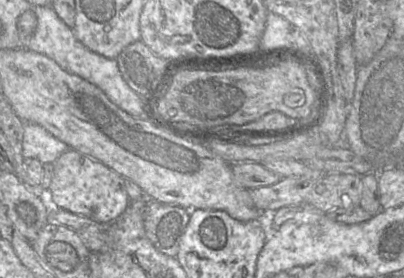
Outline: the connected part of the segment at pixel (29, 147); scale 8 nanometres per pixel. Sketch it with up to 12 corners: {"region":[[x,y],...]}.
{"region":[[25,123],[22,156],[54,163],[70,149],[40,125]]}

